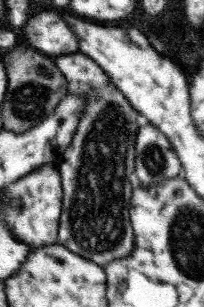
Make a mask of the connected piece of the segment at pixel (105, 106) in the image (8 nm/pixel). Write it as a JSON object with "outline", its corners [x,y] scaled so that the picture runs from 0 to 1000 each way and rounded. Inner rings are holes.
{"outline":[[[373,169],[255,192],[328,267],[328,300],[397,313],[422,336],[353,456],[294,502],[284,550],[265,560],[270,590],[299,603],[299,687],[270,782],[358,827],[500,870],[647,818],[627,655],[657,596],[662,443],[691,388],[436,182]]]}

